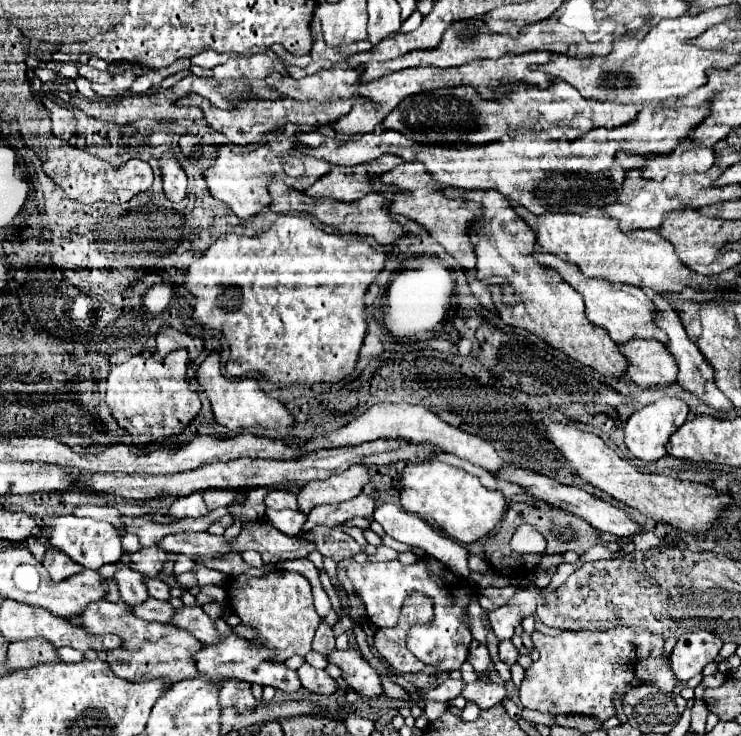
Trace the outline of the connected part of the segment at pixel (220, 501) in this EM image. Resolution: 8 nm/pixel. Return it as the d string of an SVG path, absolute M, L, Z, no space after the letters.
M206 489L206 491L202 491L208 507L212 507L212 509L230 505L242 493L244 493L244 489Z

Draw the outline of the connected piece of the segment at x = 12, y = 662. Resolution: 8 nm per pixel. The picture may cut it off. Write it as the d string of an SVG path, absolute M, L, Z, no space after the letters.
M26 639L8 645L8 669L24 669L44 661L58 661L54 647L46 639Z

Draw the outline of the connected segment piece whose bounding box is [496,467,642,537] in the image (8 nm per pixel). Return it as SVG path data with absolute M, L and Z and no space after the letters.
M504 467L504 471L500 471L500 475L496 475L498 479L504 479L504 481L510 481L510 483L518 483L522 485L528 493L552 503L552 505L558 505L560 509L568 511L568 513L574 513L578 517L582 517L584 521L588 521L592 527L600 529L600 531L608 531L616 537L630 537L638 531L642 531L642 525L636 523L634 519L630 519L628 515L624 515L624 511L608 501L602 501L598 499L596 495L590 495L578 487L568 487L568 485L560 485L558 481L546 477L546 475L540 475L540 473L534 473L530 469L520 469L520 467Z

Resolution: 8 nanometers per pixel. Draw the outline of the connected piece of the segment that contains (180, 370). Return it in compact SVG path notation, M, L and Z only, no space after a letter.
M178 349L168 353L166 357L160 355L132 355L128 361L116 365L108 379L106 379L106 403L112 409L112 417L118 421L118 425L122 429L126 429L132 437L136 445L146 445L146 443L154 443L160 441L162 437L170 437L170 435L178 435L182 433L182 429L190 423L190 419L196 417L196 413L200 411L200 399L194 391L188 389L186 379L186 367L188 367L188 351L186 349Z

